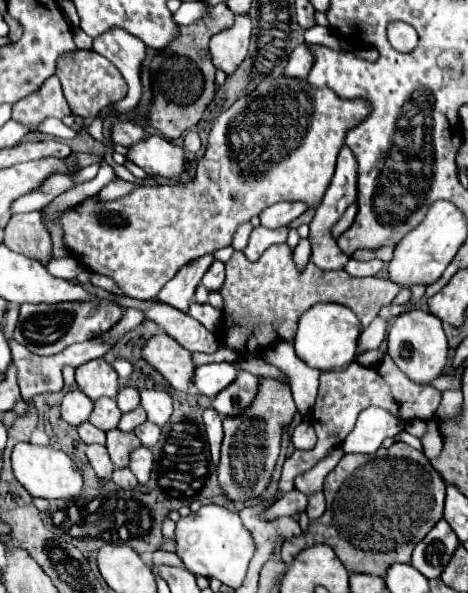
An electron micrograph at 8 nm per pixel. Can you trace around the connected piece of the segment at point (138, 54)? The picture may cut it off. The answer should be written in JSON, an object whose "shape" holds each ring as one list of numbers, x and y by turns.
{"shape":[[114,26,94,38,94,52,108,58,124,76,128,84,128,94,120,102,114,104,116,112,132,110,142,94,140,86,140,66,146,58,146,46,140,38,134,38,130,32]]}

